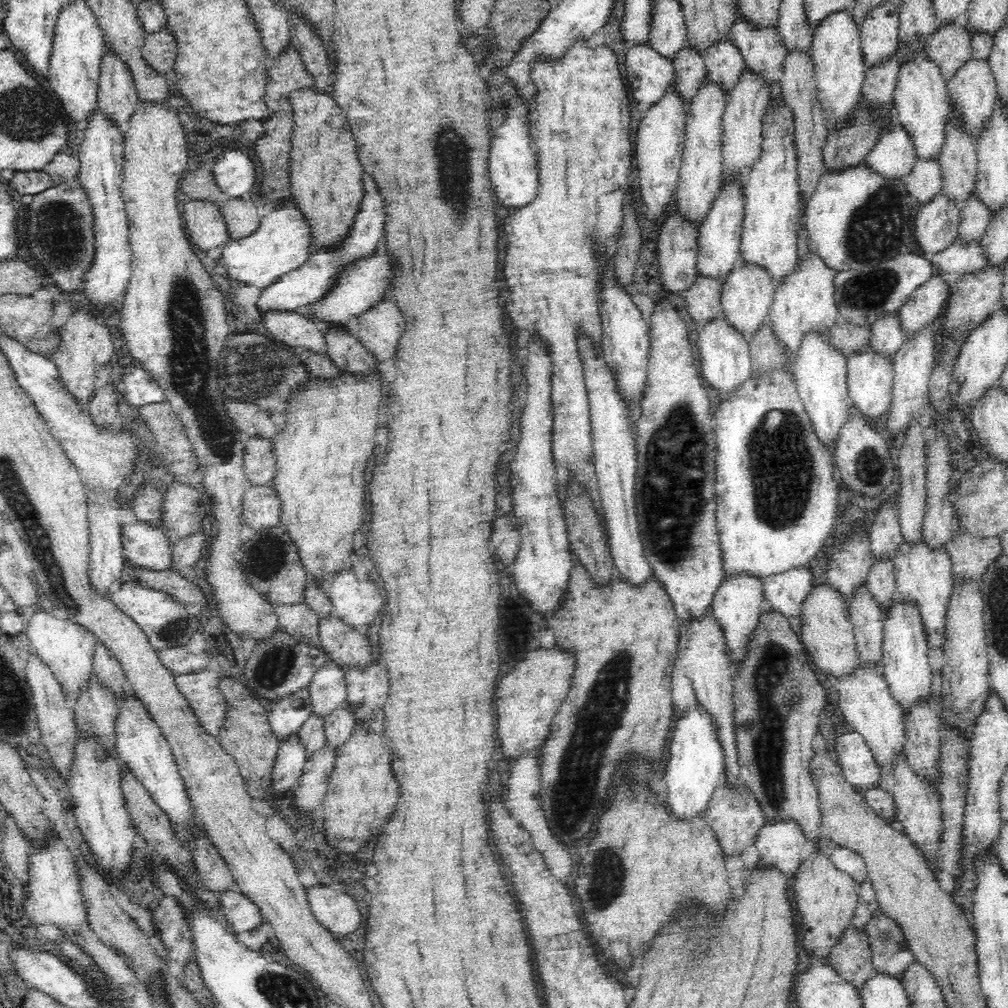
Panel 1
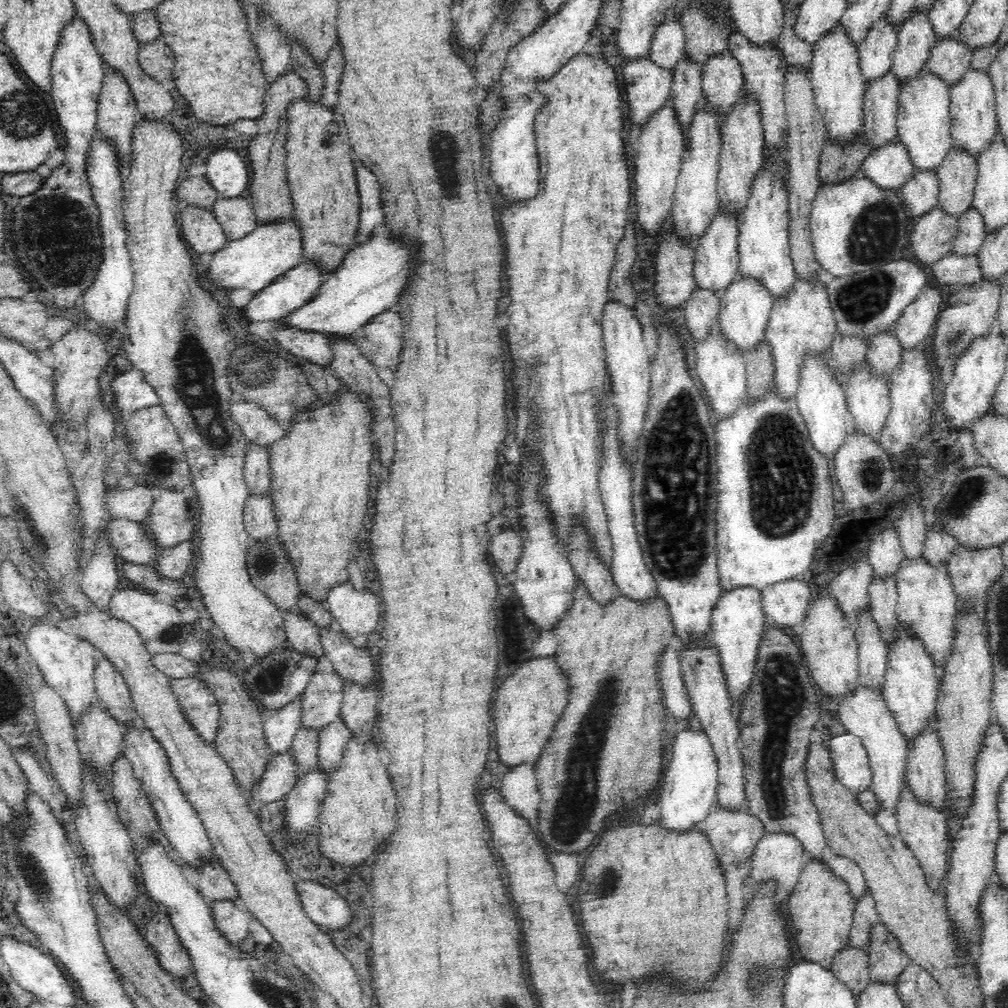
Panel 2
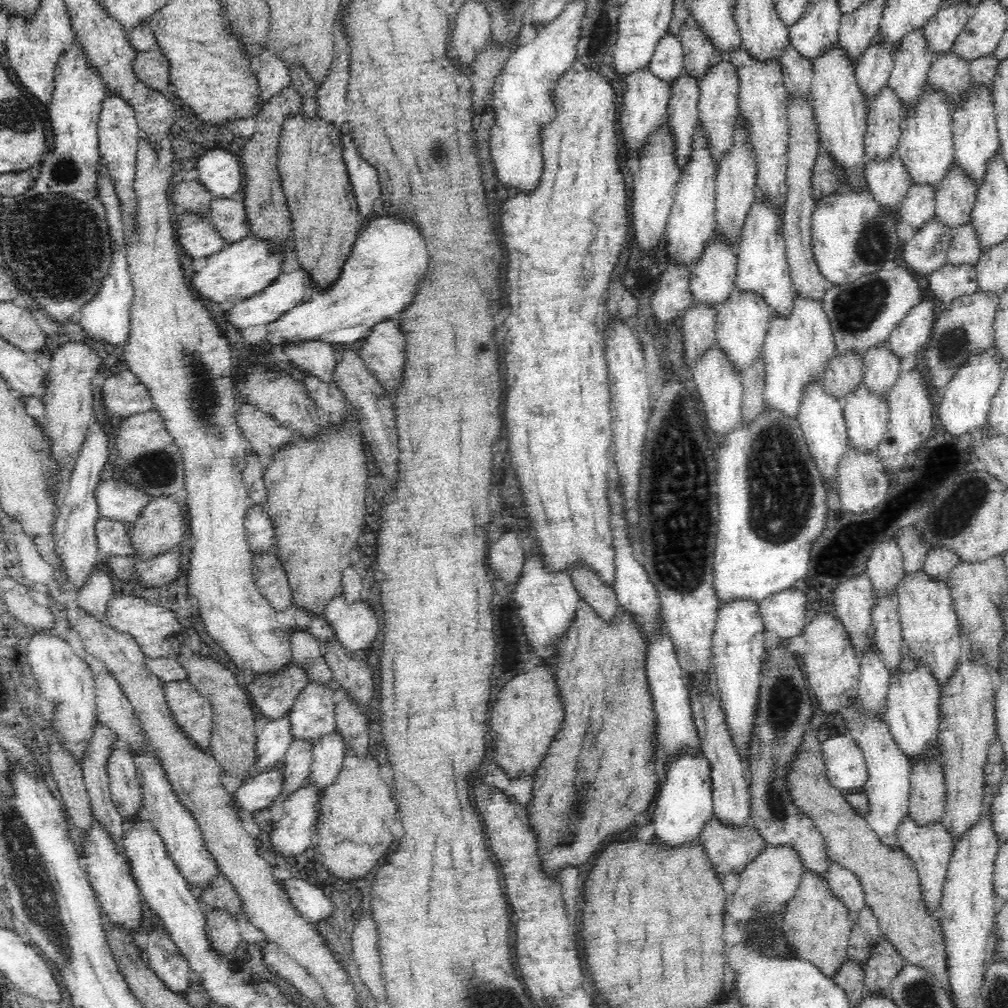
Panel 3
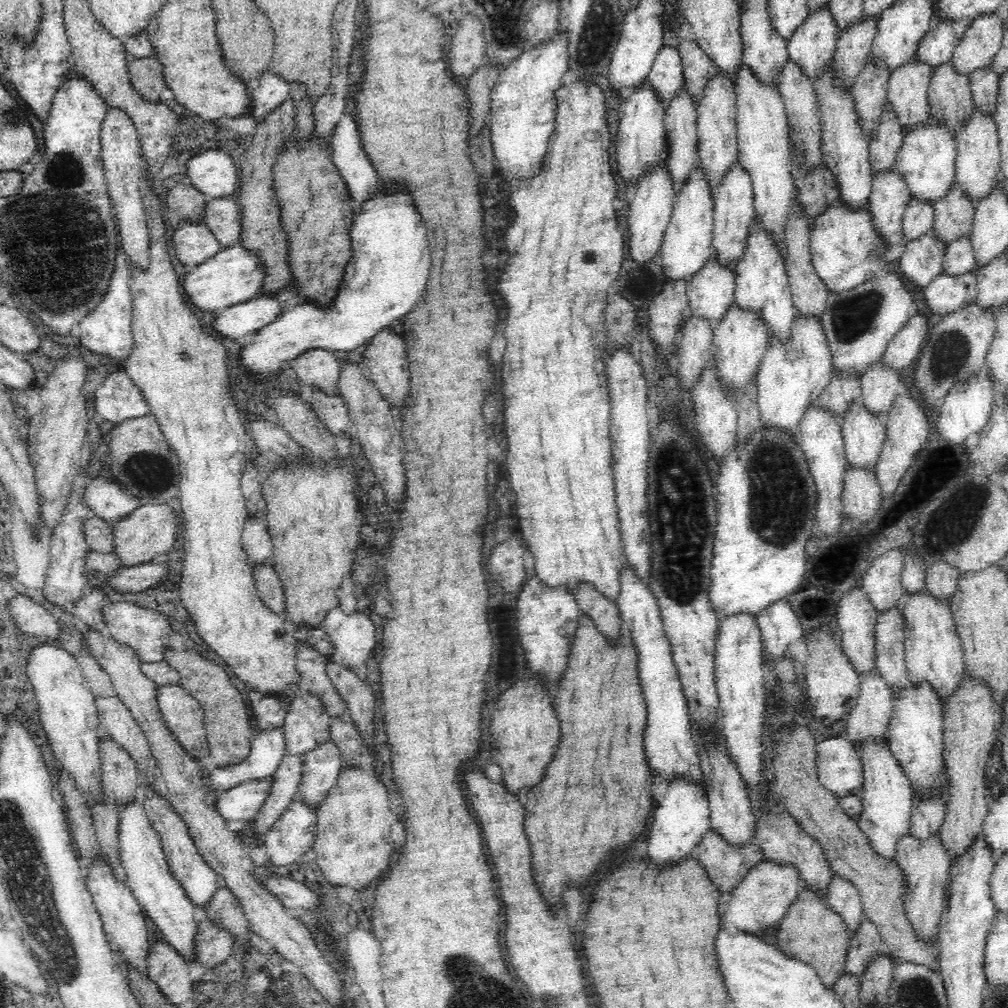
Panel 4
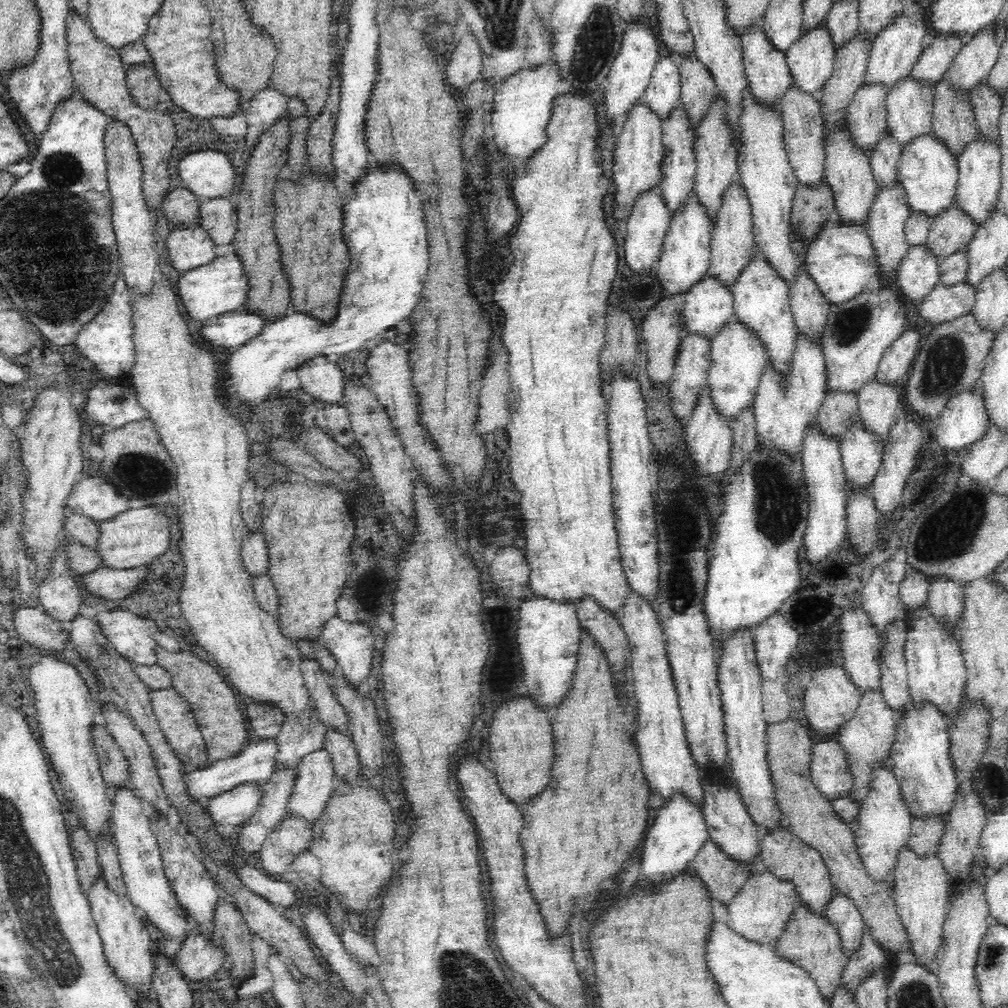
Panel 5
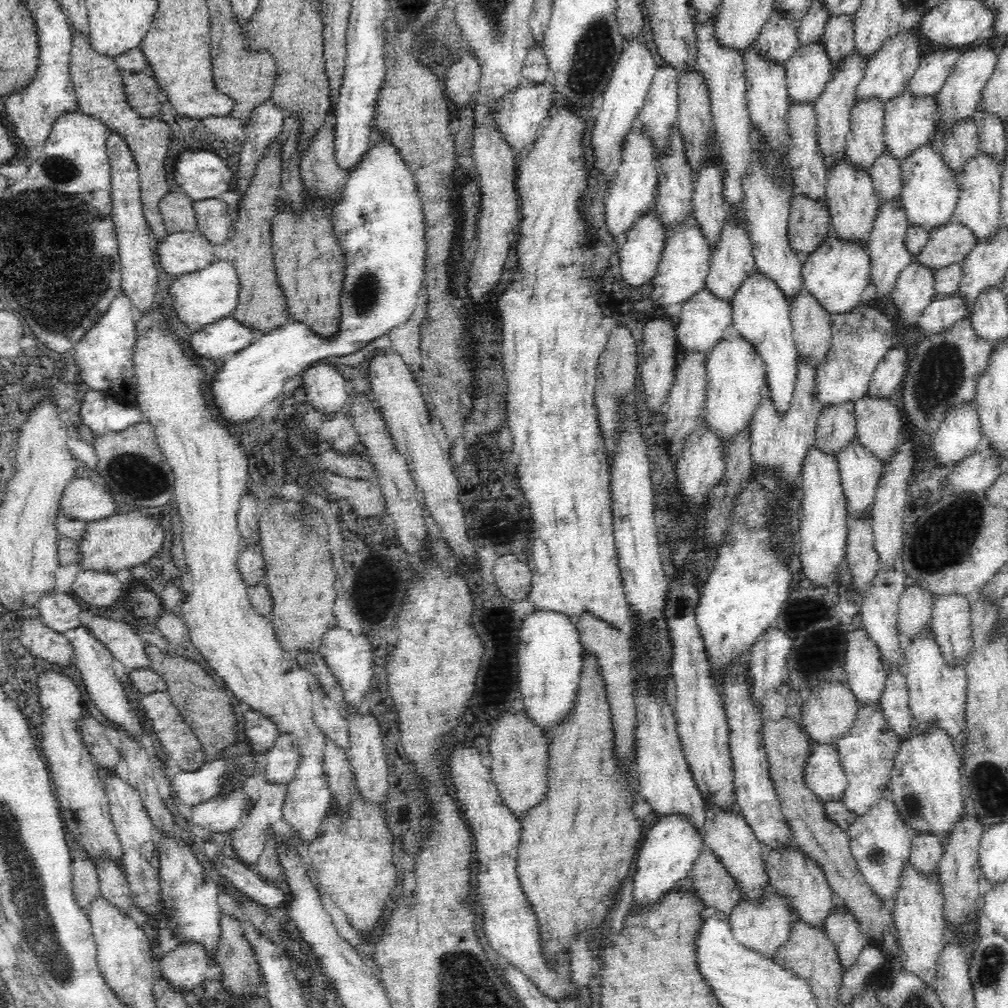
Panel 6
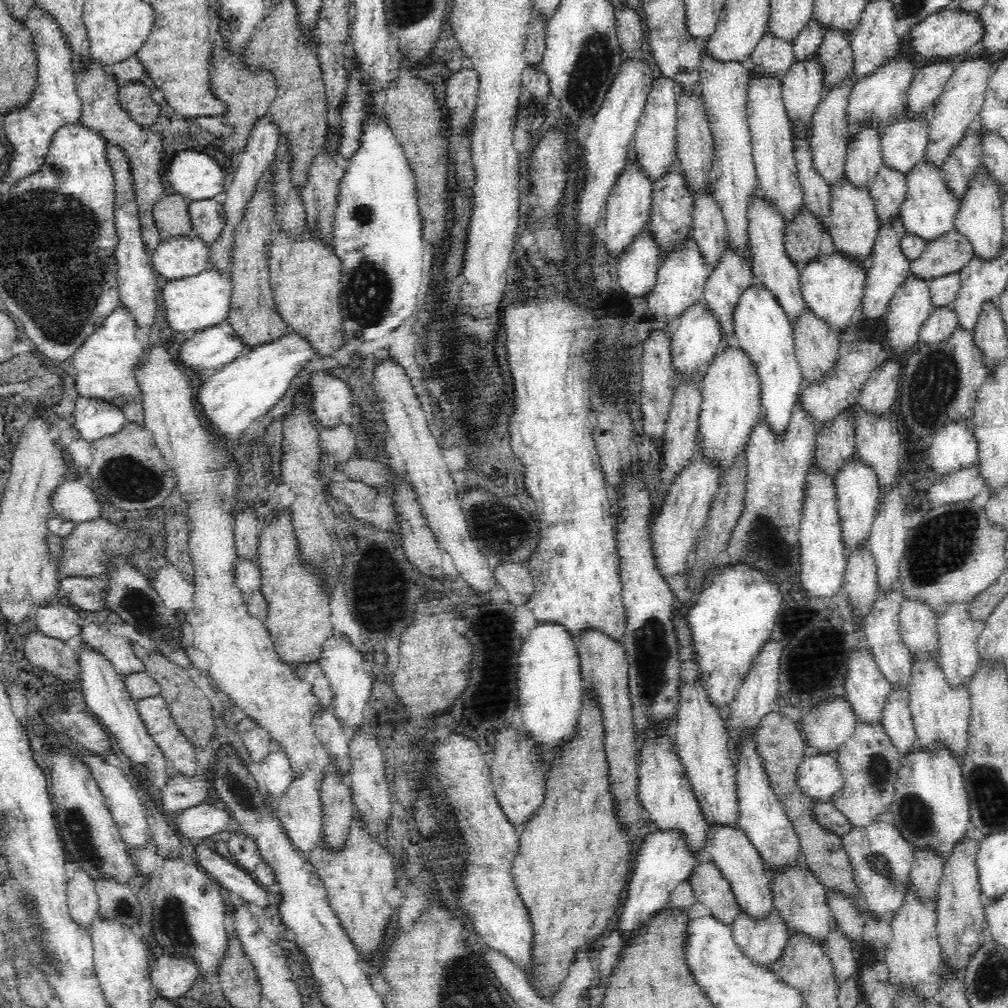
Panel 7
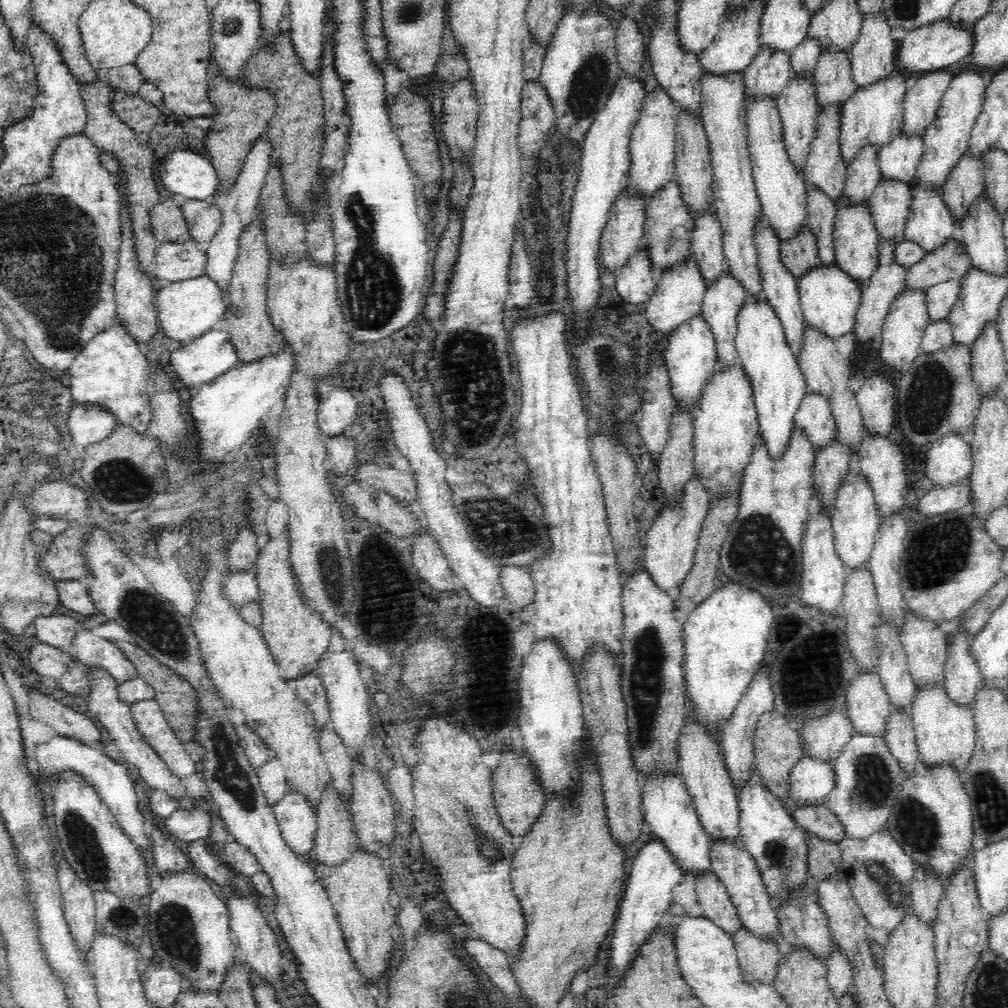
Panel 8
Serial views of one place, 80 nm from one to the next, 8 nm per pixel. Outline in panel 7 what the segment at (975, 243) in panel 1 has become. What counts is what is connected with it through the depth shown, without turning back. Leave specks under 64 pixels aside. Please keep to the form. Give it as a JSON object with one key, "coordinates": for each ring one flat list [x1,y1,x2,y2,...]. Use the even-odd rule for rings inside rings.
{"coordinates":[[952,303,934,305,920,325,919,341,935,343,949,337,959,325,958,313]]}

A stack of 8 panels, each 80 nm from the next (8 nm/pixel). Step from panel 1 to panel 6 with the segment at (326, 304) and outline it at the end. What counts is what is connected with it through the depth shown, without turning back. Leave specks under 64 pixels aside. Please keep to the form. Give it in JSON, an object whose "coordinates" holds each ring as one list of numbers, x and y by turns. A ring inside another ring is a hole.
{"coordinates":[[380,140,380,142,371,142,370,149,364,156,362,156,362,162,348,174,348,180,345,184,344,190,340,193,338,206,335,208,334,216,334,232,338,235,338,242,340,242,340,247,344,251,344,256,346,257,346,272,343,282,342,296,340,300,340,310,341,317,339,320,339,327,335,333,328,335,327,337,322,337,320,333,314,332,312,328,308,327,304,321,298,321,296,319,290,318,284,324,281,324,277,327,272,327,266,332,261,333,259,337,252,344,246,346,246,348,241,348,235,353,230,354,230,356,224,358,221,363,220,372,216,373,214,376,214,382,212,382,212,394,215,397,215,402,217,408,223,413,221,416,225,420,229,421,229,426,241,424,241,422,249,421,252,418,256,417,263,410,264,406,269,402,276,401,280,395,282,395,284,384,288,378,292,378,294,375,300,374,305,368,308,368,316,360,328,356,344,356,346,354,352,354,360,350,363,346,366,346,367,343,374,341,376,338,386,335,390,330,396,328,402,322,406,322,414,308,416,308,416,302,418,302,418,292,422,290,423,280,426,272,426,237,425,237,425,222,423,216,424,207,419,197,417,186,415,183,415,178,413,177,412,172,409,171,408,166,404,164,404,161,400,158,400,155,397,154,397,150,390,146,386,146,386,142]]}

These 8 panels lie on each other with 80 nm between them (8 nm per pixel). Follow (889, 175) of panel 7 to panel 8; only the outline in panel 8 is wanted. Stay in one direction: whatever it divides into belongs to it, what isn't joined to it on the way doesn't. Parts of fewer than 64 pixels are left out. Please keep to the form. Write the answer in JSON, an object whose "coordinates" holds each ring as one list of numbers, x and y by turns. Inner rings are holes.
{"coordinates":[[881,177,874,187,869,204,876,229,880,231,882,239,897,243,905,238,903,230,910,202,912,202,910,183]]}

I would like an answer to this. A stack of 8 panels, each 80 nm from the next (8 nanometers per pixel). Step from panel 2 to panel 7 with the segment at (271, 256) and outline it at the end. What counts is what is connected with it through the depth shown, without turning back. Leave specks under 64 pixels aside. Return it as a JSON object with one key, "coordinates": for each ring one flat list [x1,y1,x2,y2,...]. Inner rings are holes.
{"coordinates":[[209,266,194,276,167,280,165,287,162,288,162,299,168,326,176,332,189,336,203,328,220,324,228,318,232,306,232,290,234,290,232,271,227,268,220,271,216,267]]}

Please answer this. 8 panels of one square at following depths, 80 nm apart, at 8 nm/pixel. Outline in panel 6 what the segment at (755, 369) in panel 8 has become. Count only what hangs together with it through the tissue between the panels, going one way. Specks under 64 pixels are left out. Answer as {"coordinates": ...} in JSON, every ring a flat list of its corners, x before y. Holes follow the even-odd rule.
{"coordinates":[[754,268,734,291,732,322,744,339,752,341,766,363,766,381,772,387,772,397,779,410,788,410,797,375,798,349,791,321,791,304,776,280]]}

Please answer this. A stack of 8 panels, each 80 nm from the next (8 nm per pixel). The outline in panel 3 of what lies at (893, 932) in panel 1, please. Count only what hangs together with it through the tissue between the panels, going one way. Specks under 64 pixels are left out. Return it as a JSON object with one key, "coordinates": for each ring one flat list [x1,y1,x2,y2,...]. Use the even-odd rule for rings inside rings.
{"coordinates":[[882,934,879,939,864,962,864,984,868,987,868,992,889,990,892,981,907,964,888,937]]}

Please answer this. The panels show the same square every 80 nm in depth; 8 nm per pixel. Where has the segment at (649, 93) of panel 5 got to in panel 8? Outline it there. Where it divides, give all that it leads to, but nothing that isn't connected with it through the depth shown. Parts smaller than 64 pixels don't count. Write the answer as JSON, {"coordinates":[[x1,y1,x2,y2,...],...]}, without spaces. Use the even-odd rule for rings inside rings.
{"coordinates":[[660,84,646,96,629,144,631,166,628,170,629,176,625,181,626,193,638,191,643,196,652,198,653,192,674,179,676,172,675,134,679,109,680,105,676,103,676,99,668,93,666,87]]}

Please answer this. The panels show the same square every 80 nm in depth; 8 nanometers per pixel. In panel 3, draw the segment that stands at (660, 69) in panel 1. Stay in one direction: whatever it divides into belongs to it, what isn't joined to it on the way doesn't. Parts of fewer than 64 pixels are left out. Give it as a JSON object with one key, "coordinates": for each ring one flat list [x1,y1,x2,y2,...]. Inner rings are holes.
{"coordinates":[[639,68,622,76,626,82,619,122,622,140,626,146,626,160,638,158,644,139,661,123,671,98,671,86,648,68]]}

